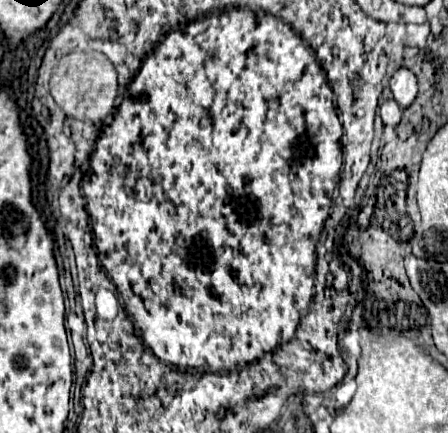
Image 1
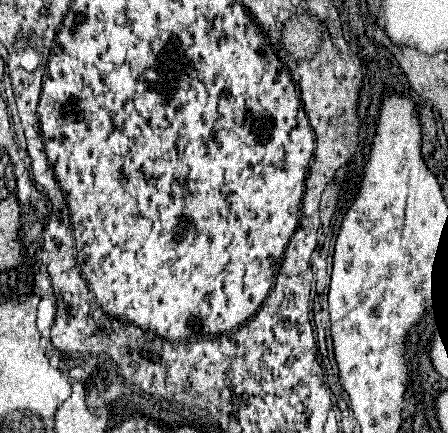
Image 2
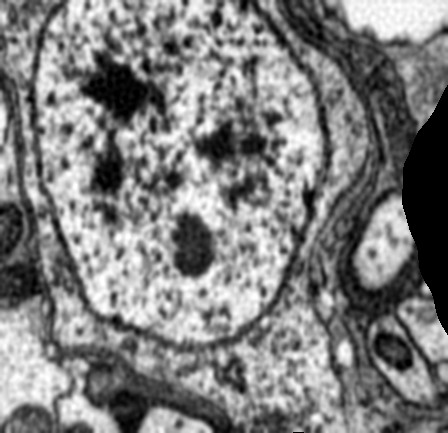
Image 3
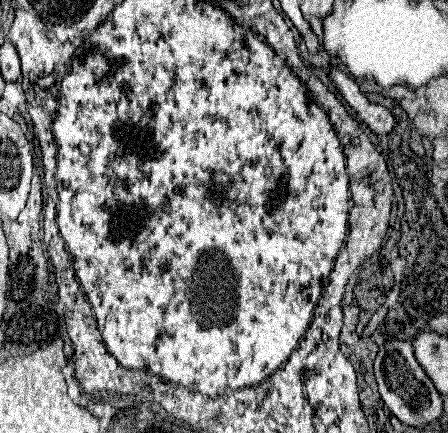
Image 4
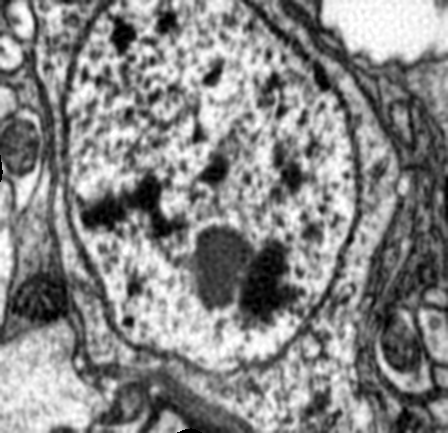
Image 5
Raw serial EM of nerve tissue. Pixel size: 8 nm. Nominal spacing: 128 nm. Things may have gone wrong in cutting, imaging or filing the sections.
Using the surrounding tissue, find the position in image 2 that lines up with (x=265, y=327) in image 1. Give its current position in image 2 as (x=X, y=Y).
(x=130, y=289)

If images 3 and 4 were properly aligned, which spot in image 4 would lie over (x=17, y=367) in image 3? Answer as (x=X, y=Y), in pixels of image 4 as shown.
(x=40, y=413)

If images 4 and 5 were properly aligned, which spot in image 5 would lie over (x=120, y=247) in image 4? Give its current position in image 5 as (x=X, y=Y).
(x=130, y=224)

